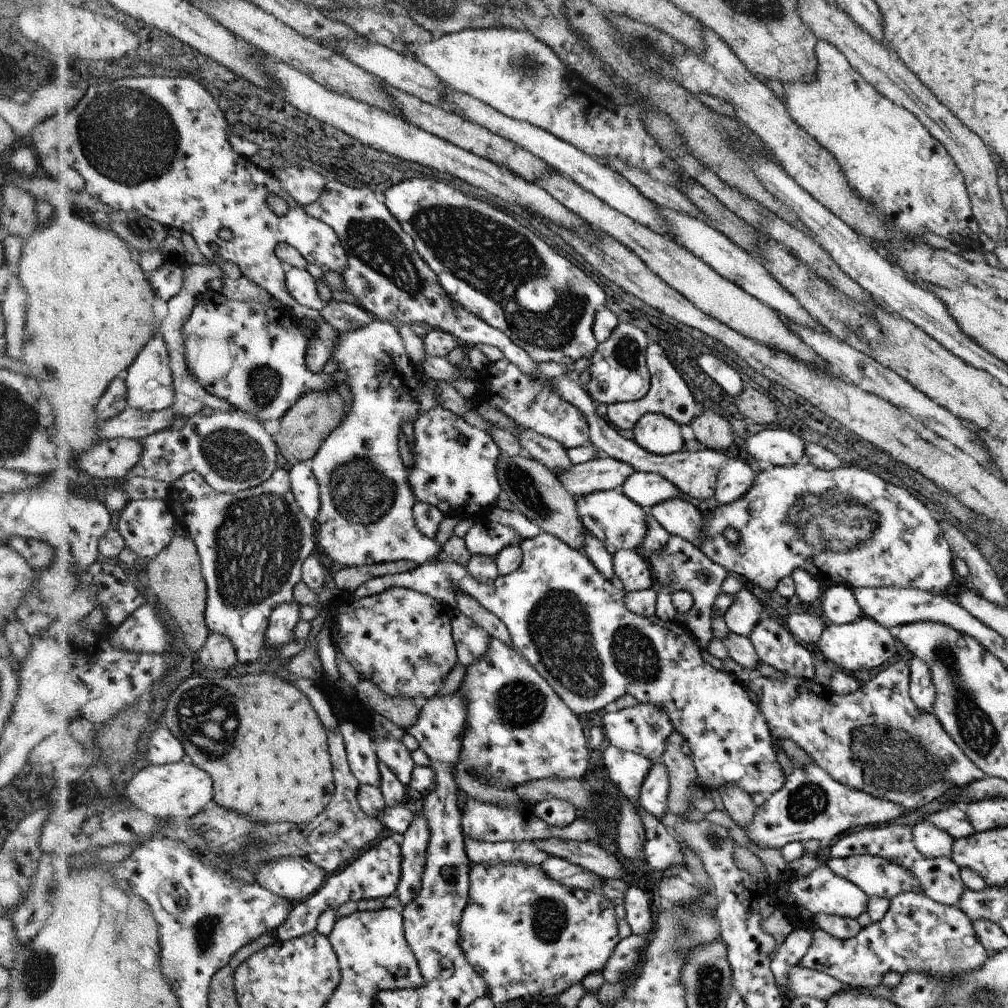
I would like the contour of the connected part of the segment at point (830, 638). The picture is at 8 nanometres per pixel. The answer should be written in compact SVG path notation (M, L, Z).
M862 616L854 622L846 624L828 624L817 642L820 652L825 656L826 661L833 667L842 670L872 670L882 664L886 664L894 652L896 652L896 642L892 634L884 628L884 625L876 624L874 619Z

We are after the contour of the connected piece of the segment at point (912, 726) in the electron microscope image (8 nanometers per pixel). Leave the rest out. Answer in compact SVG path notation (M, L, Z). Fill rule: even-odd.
M898 661L894 664L890 664L890 666L884 668L884 670L874 676L874 678L870 678L867 682L860 684L856 692L847 695L837 695L825 682L802 677L791 677L786 673L782 674L783 677L779 679L754 673L746 686L750 687L750 690L756 693L758 708L761 708L761 713L769 722L770 732L773 732L773 737L780 741L784 738L794 740L800 748L803 748L807 754L815 760L816 765L824 769L840 784L857 791L867 792L875 797L887 798L893 803L904 807L906 811L911 811L920 808L920 806L924 806L924 804L928 804L928 802L932 802L932 800L936 800L936 798L946 792L946 788L952 788L952 786L966 786L967 784L976 783L986 777L985 772L982 772L982 769L978 768L973 761L970 760L970 757L965 755L964 750L962 750L953 737L945 731L945 728L937 719L937 716L932 713L922 712L921 709L917 707L917 703L913 700L912 694L909 692L911 672L906 662Z

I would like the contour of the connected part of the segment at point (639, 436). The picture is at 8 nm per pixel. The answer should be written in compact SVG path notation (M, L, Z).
M646 414L633 428L634 440L647 451L657 455L670 455L682 450L680 424L670 417Z

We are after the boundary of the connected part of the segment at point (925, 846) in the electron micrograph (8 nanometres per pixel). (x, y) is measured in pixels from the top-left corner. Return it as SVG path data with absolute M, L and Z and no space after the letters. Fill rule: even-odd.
M924 821L913 826L913 837L917 849L930 859L950 857L956 840L949 832L939 829L932 821Z

